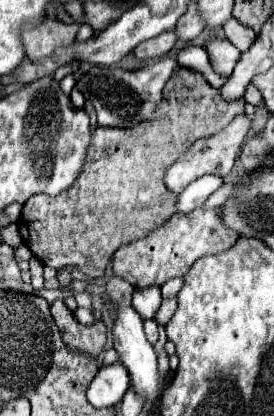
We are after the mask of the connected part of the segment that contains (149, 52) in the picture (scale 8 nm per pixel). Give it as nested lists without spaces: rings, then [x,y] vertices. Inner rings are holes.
[[[163,32],[163,36],[157,36],[157,38],[151,38],[151,40],[145,40],[141,42],[139,46],[135,46],[133,50],[133,56],[141,62],[145,60],[153,60],[153,58],[161,58],[163,54],[167,54],[173,46],[175,46],[175,32]]]

